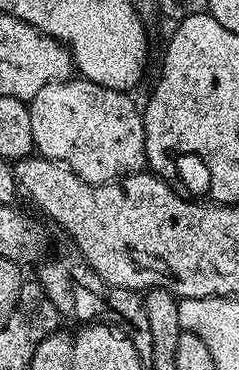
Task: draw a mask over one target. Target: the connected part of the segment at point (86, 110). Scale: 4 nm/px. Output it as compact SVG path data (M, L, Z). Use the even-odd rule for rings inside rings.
M72 76L61 82L50 82L45 84L45 88L41 88L41 92L37 92L37 96L33 96L30 100L29 121L33 123L33 140L35 141L35 149L40 155L54 162L59 162L62 166L66 166L68 170L72 170L77 176L81 176L81 180L86 182L114 182L116 178L124 178L127 174L140 173L147 166L147 153L145 152L145 128L143 127L143 111L140 103L135 103L131 99L130 93L122 90L114 90L113 88L105 88L101 84L93 84L82 76Z

